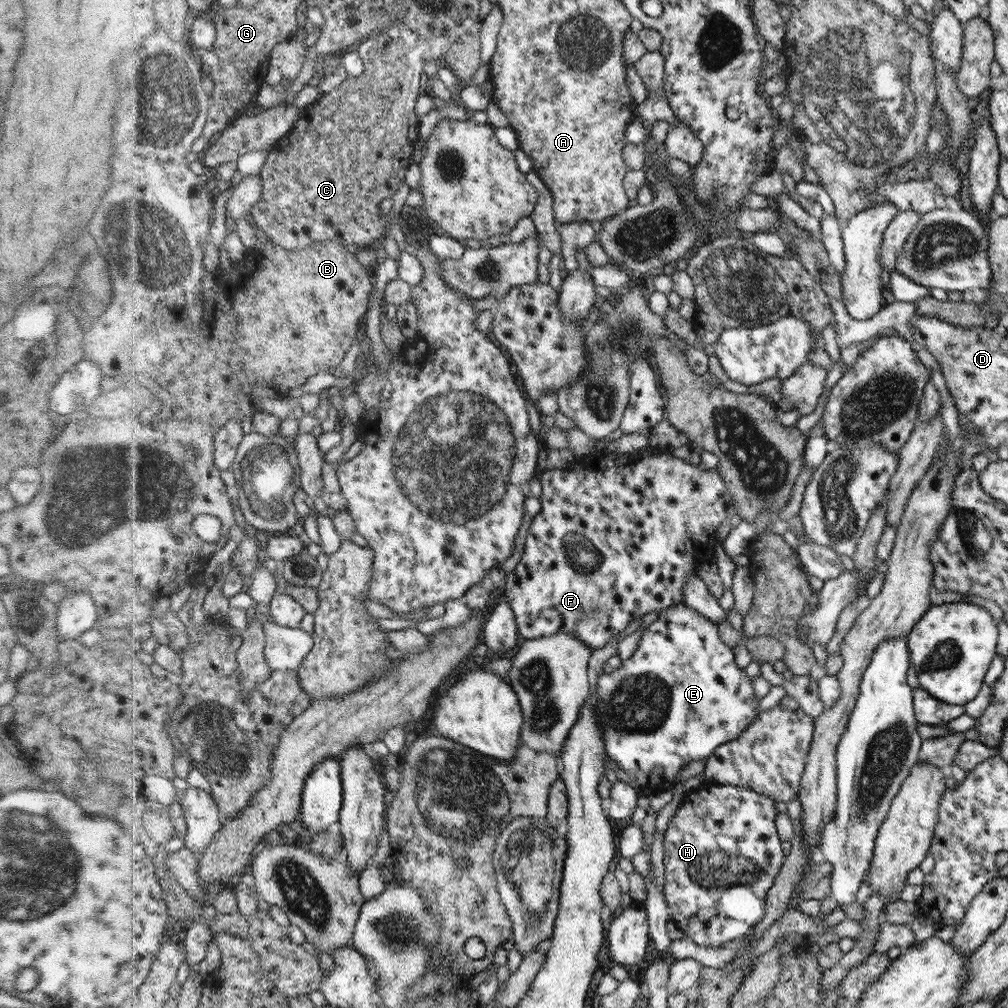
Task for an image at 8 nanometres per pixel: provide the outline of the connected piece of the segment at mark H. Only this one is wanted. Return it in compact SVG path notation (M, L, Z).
M718 784L712 788L698 788L689 792L683 798L678 810L674 812L668 828L664 832L664 870L665 884L663 895L670 911L670 919L684 932L684 937L690 939L694 944L706 947L718 947L722 943L736 941L748 936L748 934L759 925L766 916L766 890L771 890L775 884L775 878L779 876L780 869L784 864L784 850L780 846L782 839L778 838L778 828L776 827L776 816L778 812L775 808L774 798L764 796L747 787Z

